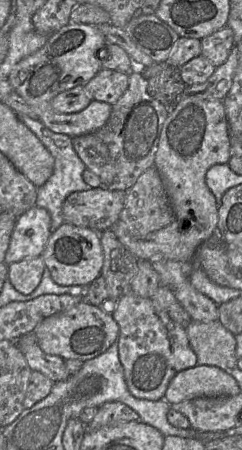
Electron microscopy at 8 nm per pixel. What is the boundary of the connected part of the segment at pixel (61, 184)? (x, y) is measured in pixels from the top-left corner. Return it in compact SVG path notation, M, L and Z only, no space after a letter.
M17 114L17 116L20 121L36 135L54 158L53 173L44 185L37 188L36 200L37 207L48 211L51 217L51 231L53 233L64 223L62 206L65 199L74 192L91 189L83 180L83 172L86 170L86 166L73 148L73 138L65 134L54 133L38 119L31 119L26 115L20 114Z

